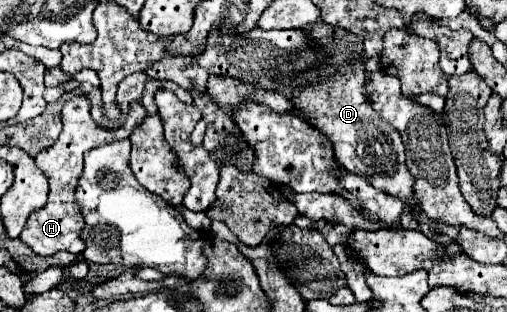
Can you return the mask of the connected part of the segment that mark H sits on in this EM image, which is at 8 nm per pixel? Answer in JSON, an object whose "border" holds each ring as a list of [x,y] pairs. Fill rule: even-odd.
{"border":[[[78,94],[72,96],[64,108],[62,108],[62,132],[58,136],[58,140],[42,150],[42,154],[38,154],[34,158],[36,166],[42,170],[42,174],[48,178],[50,184],[50,194],[48,194],[48,202],[44,208],[36,210],[34,214],[30,214],[20,240],[24,244],[28,244],[36,254],[40,256],[52,256],[60,250],[68,250],[74,254],[80,254],[84,250],[84,242],[80,238],[80,232],[84,228],[84,220],[82,214],[78,210],[78,204],[74,202],[74,190],[76,190],[76,180],[82,174],[82,156],[86,150],[94,148],[94,146],[102,146],[104,142],[118,142],[122,138],[128,138],[134,128],[138,126],[138,122],[146,118],[146,110],[142,108],[142,104],[134,104],[124,126],[116,128],[116,130],[106,130],[100,128],[98,124],[94,124],[92,116],[90,116],[90,98],[86,98],[86,94]]]}

